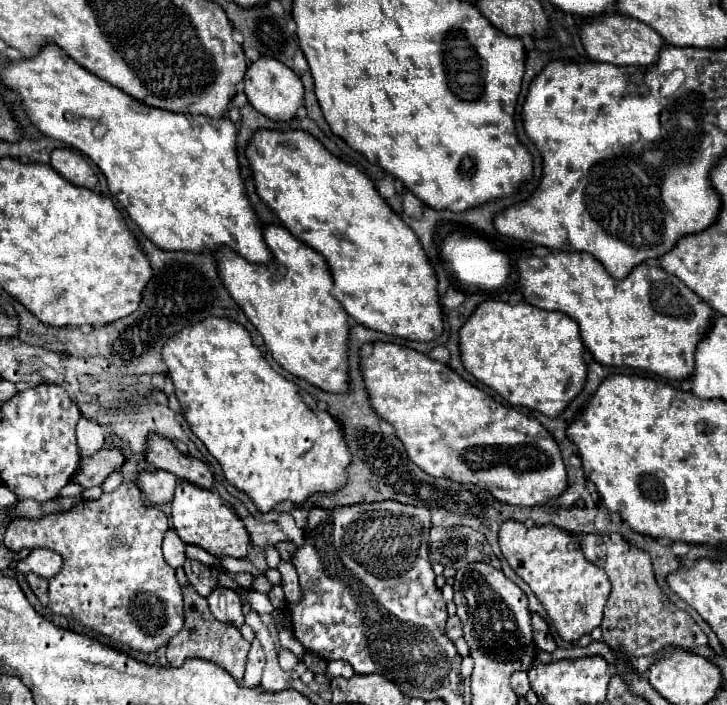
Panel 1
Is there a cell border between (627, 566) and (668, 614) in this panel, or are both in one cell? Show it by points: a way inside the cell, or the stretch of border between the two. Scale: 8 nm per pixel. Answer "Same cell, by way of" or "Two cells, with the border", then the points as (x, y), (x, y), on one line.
Same cell, by way of (650, 584), (666, 604)

